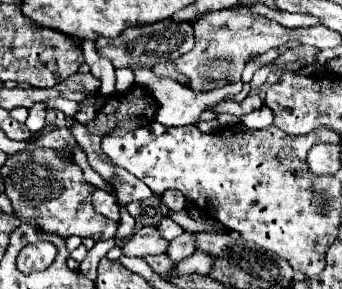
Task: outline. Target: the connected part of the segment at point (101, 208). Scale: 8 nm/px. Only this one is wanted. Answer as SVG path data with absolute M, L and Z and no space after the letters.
M95 189L95 193L93 193L93 205L95 205L95 209L101 215L119 221L119 205L117 205L117 199L113 195L109 195L109 193L101 191L101 189Z

